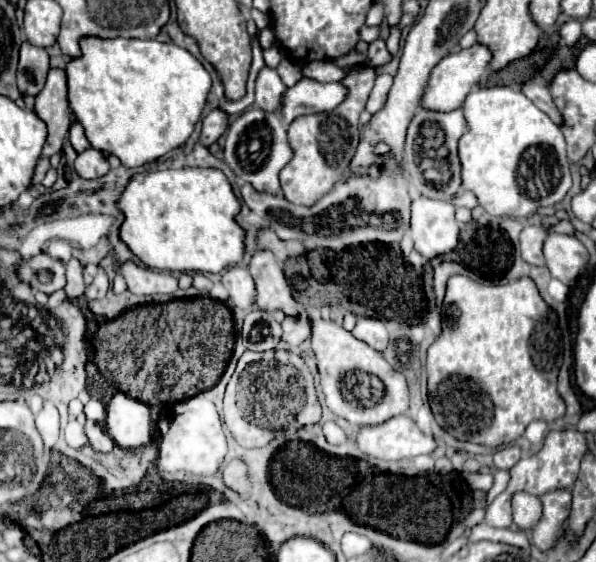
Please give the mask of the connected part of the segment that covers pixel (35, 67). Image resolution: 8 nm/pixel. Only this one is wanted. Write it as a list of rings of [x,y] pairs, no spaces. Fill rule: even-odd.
[[[24,42],[20,48],[20,64],[18,64],[18,88],[22,94],[36,96],[44,84],[48,74],[48,54],[44,48],[32,46]]]

